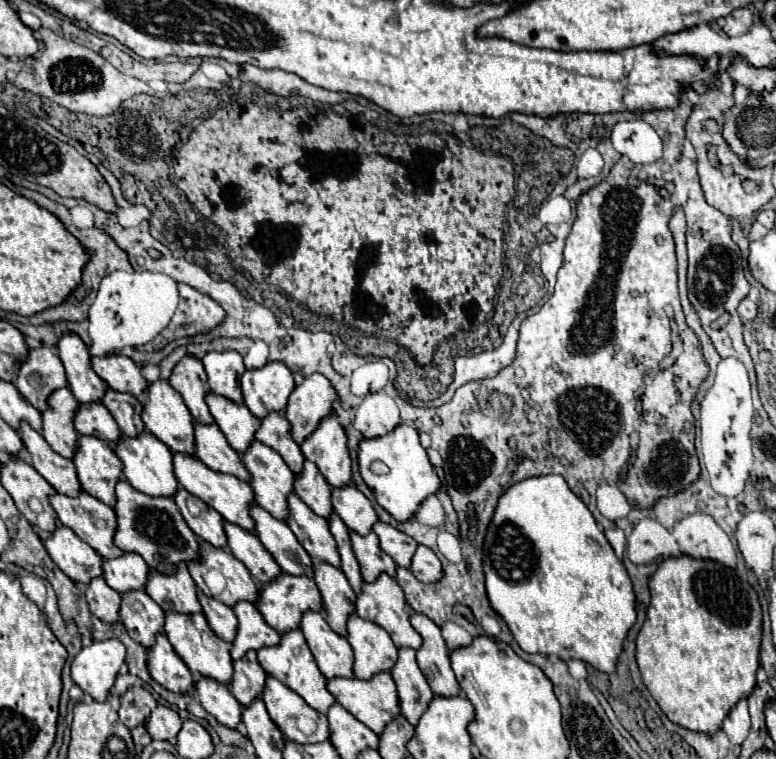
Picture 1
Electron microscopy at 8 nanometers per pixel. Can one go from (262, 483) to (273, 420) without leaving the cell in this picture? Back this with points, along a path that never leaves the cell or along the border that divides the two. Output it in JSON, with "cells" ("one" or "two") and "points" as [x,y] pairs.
{"cells":"two","points":[[256,440],[277,451],[285,459],[286,464],[289,465],[291,471],[296,476]]}

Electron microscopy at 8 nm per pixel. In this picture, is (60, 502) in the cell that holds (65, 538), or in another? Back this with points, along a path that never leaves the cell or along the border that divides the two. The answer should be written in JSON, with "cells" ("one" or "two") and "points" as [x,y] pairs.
{"cells":"two","points":[[59,523],[69,527],[79,539],[93,547],[104,558]]}

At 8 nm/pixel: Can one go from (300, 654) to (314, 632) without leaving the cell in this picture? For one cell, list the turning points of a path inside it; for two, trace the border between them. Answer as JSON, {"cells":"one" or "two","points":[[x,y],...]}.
{"cells":"two","points":[[300,629],[319,666],[319,671],[327,679]]}

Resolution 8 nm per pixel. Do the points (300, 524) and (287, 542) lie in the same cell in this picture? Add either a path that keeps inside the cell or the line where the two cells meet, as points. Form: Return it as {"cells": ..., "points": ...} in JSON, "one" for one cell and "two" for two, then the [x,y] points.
{"cells":"two","points":[[286,522],[291,531],[297,536],[299,543],[303,545],[305,551],[315,561]]}

